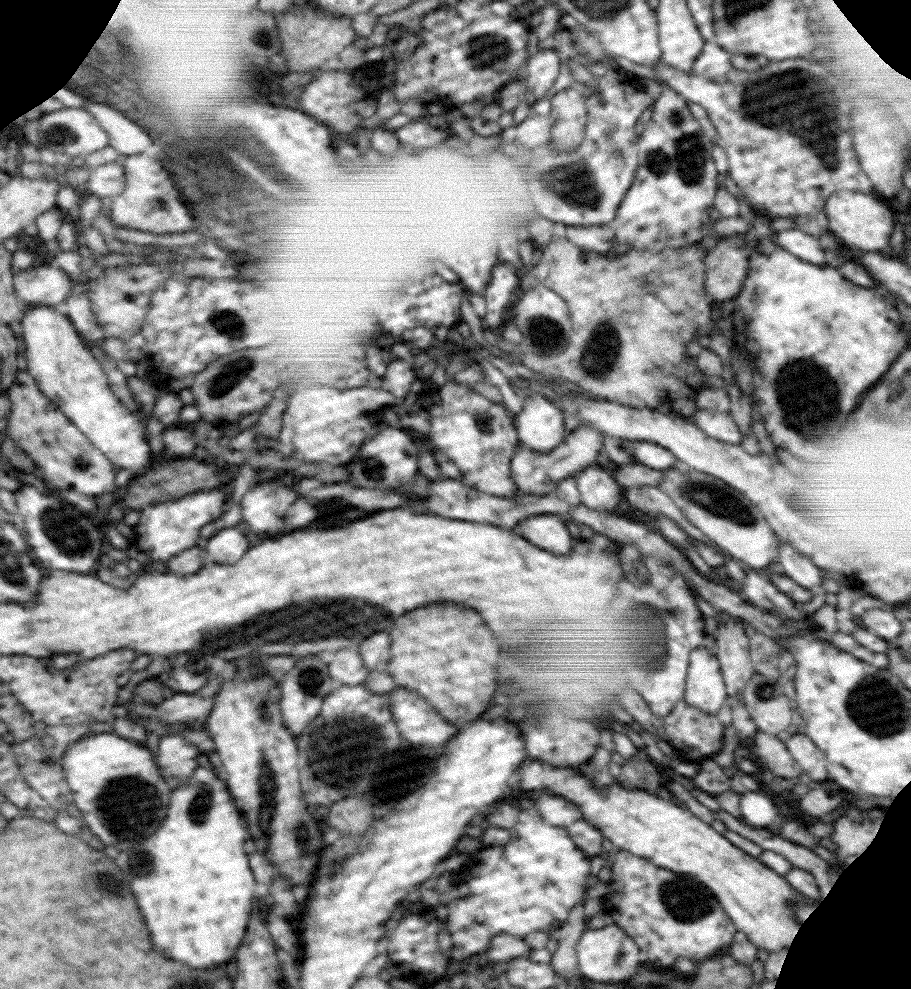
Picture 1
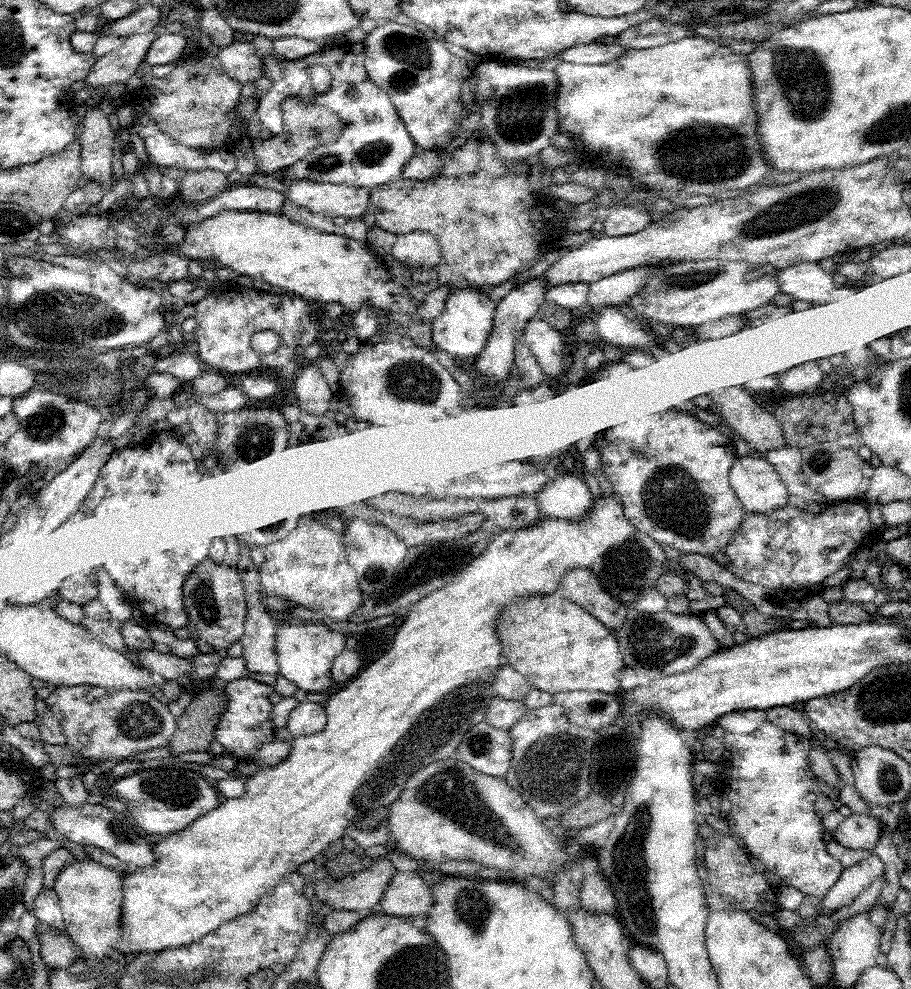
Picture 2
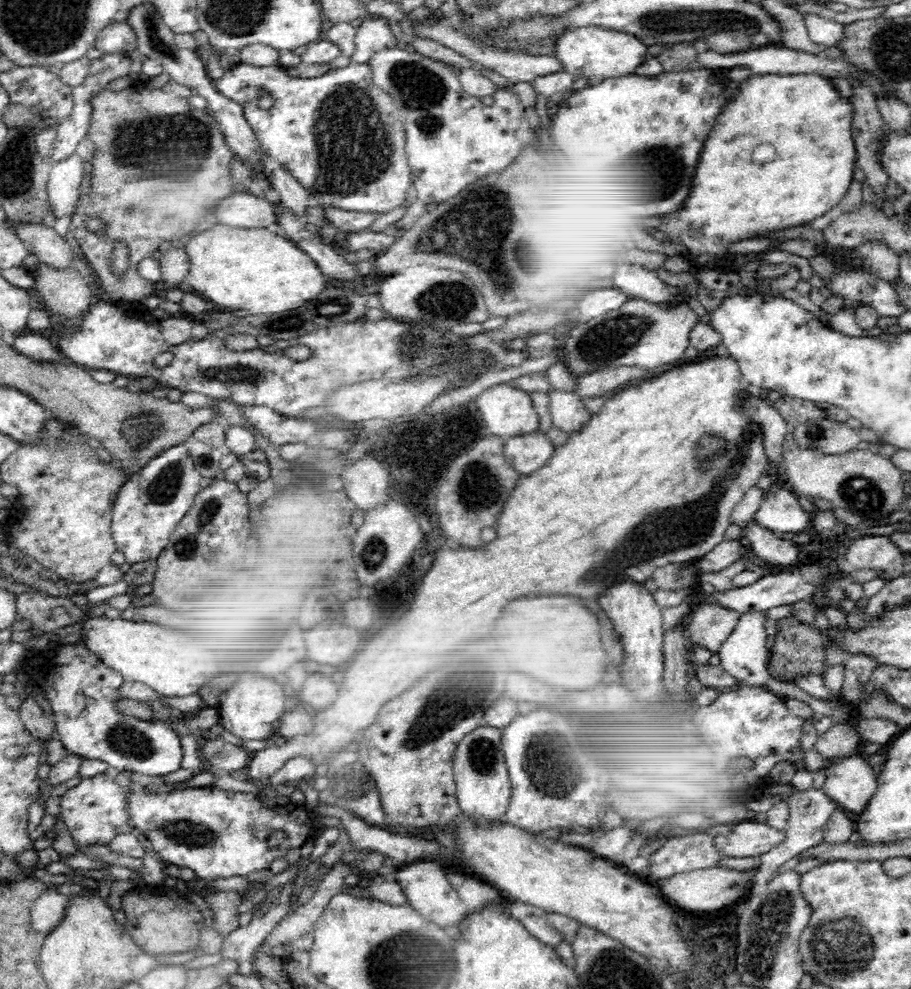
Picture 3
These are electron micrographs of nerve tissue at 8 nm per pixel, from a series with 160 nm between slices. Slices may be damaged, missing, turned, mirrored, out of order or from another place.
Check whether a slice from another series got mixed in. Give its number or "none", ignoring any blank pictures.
none

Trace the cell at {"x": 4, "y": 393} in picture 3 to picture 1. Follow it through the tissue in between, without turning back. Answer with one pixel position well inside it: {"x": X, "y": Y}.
{"x": 148, "y": 204}

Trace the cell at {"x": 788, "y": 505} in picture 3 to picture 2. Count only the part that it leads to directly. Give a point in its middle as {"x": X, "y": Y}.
{"x": 760, "y": 488}

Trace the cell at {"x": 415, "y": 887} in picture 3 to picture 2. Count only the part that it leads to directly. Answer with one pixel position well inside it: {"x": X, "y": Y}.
{"x": 407, "y": 896}

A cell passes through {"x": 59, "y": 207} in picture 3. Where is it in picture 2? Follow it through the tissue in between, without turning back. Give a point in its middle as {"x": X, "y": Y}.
{"x": 122, "y": 65}

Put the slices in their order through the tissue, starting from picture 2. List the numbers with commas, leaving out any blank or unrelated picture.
2, 1, 3

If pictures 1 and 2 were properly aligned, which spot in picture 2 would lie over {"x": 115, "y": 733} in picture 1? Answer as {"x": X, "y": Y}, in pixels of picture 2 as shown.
{"x": 351, "y": 935}

